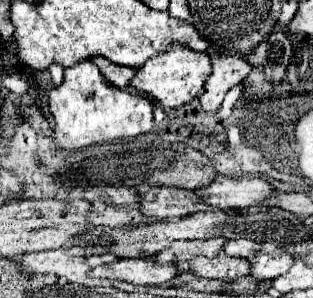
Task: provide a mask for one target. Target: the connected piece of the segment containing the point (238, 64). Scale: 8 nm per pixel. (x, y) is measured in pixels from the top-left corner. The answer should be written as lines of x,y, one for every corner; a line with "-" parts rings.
212,56
212,74
204,84
204,94
200,104
206,112
216,112
226,96
226,92
242,82
252,70
242,56

